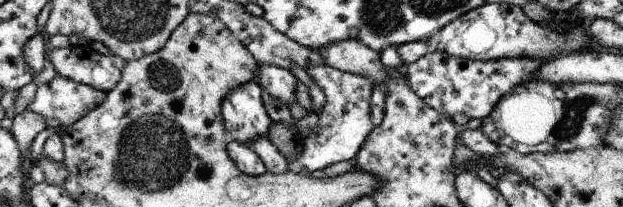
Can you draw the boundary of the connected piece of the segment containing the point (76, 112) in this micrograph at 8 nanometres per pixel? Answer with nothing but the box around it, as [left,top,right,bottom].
[27,74,105,129]

